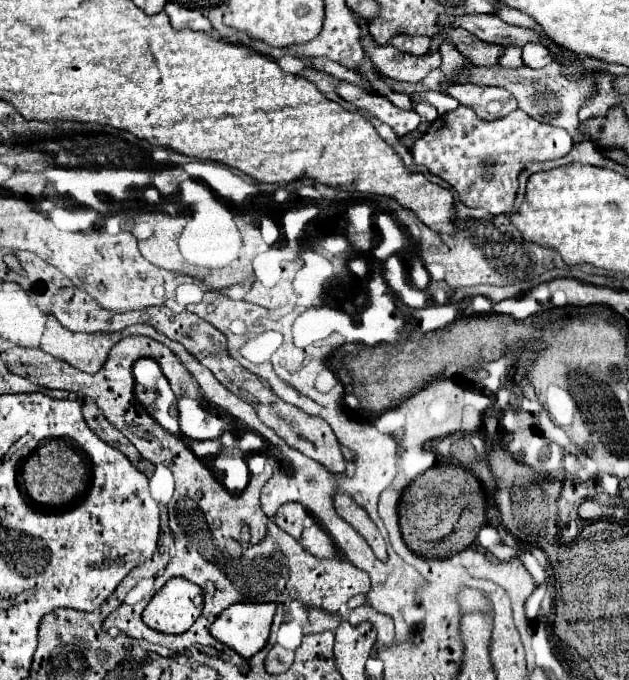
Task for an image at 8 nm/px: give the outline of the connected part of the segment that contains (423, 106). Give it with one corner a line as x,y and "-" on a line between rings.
421,102
421,104
417,104
415,106
415,112
421,116
421,120
425,120
425,122
433,122
439,114
437,114
437,110
431,106
431,104
427,104
427,102

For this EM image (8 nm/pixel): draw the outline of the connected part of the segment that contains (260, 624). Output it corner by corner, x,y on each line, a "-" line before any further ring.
233,604
217,616
209,632
215,640
229,646
243,658
255,656
269,638
269,628
275,616
275,604

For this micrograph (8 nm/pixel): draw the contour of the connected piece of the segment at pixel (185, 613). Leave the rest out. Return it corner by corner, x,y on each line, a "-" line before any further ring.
171,578
143,610
143,622
163,634
183,634
201,616
193,598
201,588
185,578

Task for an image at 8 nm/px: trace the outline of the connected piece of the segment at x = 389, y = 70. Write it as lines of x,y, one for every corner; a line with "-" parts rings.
357,18
357,20
365,32
363,48
371,56
375,70
381,76
399,80
399,82
421,82
431,70
441,66
439,52
431,52
425,56
413,56
413,54
403,54
389,44
385,44
385,46
375,44
375,40
371,40
371,36
367,32
367,20
363,20
363,18

